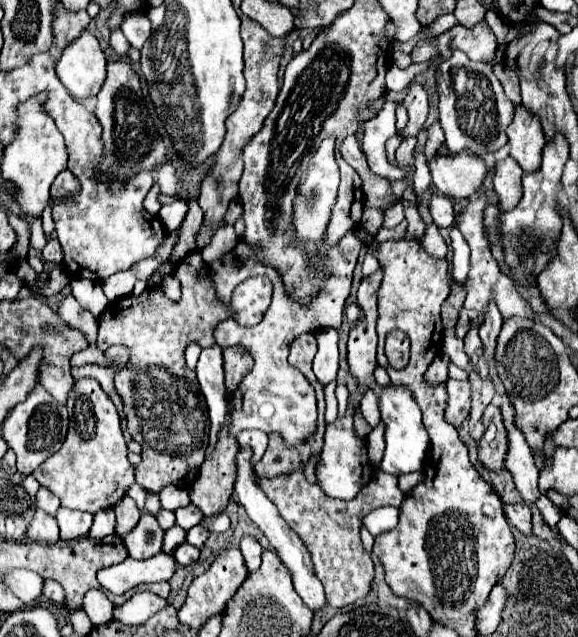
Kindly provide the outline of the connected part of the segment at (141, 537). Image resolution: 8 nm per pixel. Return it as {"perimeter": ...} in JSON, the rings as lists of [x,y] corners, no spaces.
{"perimeter":[[[143,513],[137,527],[123,539],[129,557],[133,559],[149,559],[161,551],[163,529],[157,525],[155,517]]]}

